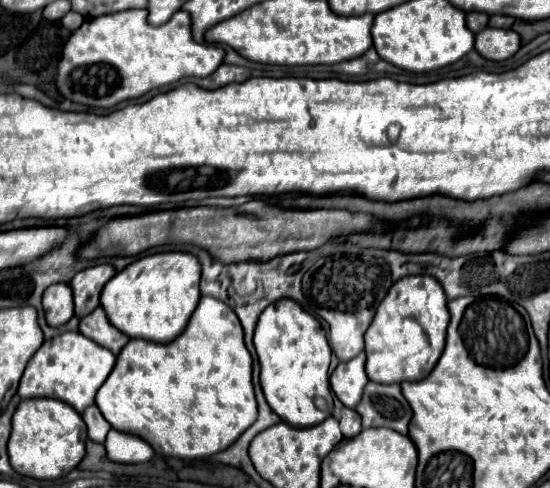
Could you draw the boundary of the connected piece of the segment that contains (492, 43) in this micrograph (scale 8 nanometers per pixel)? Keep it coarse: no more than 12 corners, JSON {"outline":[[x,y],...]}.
{"outline":[[486,27],[476,33],[474,49],[490,61],[510,59],[520,35]]}

